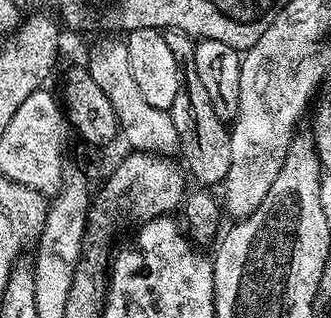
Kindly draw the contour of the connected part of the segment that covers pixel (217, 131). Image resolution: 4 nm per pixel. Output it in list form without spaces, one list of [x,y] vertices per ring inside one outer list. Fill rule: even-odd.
[[[176,28],[166,29],[163,32],[163,37],[169,50],[173,50],[173,58],[177,58],[177,62],[181,66],[181,83],[177,90],[177,98],[173,98],[173,106],[170,110],[173,126],[177,126],[178,155],[183,156],[182,163],[185,165],[190,179],[192,181],[195,179],[199,183],[196,185],[222,185],[223,179],[229,174],[231,133],[224,120],[217,118],[217,114],[213,110],[213,102],[195,69],[196,41],[189,34]]]

